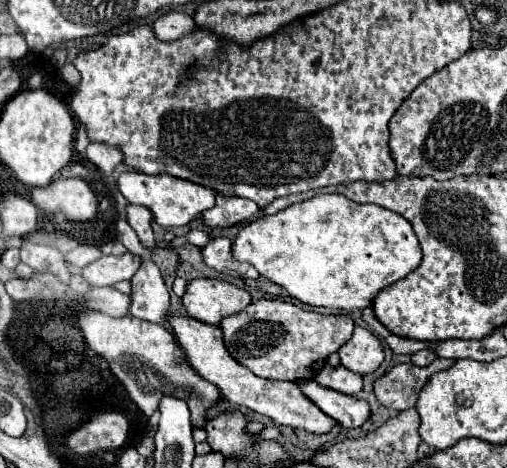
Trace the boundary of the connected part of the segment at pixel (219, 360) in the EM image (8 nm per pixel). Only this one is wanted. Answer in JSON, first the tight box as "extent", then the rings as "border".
{"extent":[171,315,335,433],"border":[[[171,315],[171,325],[173,331],[183,347],[183,351],[189,357],[189,363],[193,369],[213,385],[217,385],[223,393],[223,397],[239,407],[253,409],[261,415],[271,417],[277,425],[287,425],[293,429],[305,429],[311,433],[329,433],[335,427],[335,421],[327,417],[315,403],[311,403],[295,383],[291,381],[271,381],[271,379],[261,379],[255,373],[251,373],[247,367],[239,365],[227,351],[223,343],[223,331],[221,327],[207,325],[201,321],[193,321],[189,315]]]}

